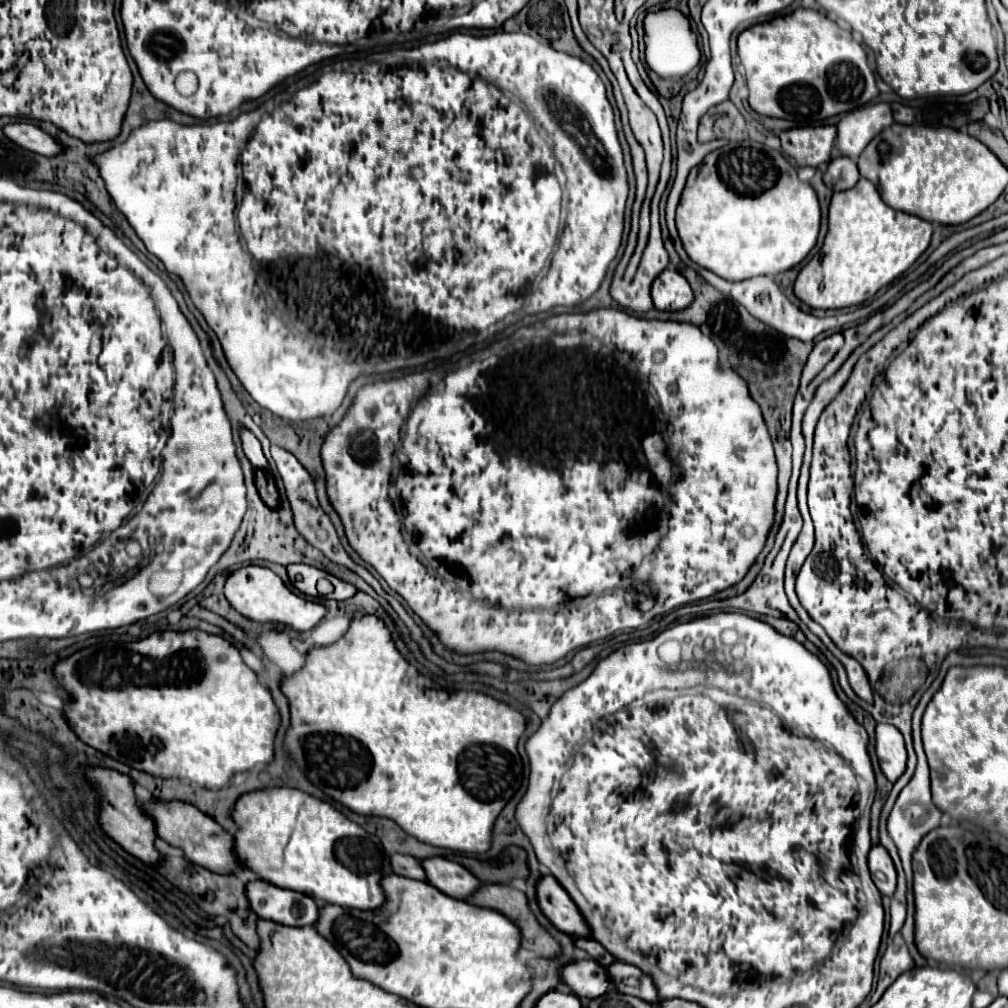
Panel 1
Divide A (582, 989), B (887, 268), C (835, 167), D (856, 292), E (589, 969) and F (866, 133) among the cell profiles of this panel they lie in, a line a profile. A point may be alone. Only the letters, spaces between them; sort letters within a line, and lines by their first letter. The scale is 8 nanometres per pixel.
A E
B D
C
F

